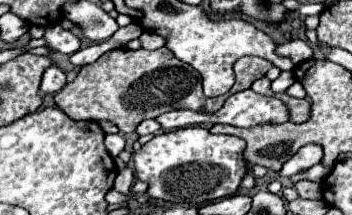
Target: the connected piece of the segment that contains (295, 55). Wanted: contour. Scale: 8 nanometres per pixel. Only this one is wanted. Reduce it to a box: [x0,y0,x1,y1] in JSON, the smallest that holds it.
[276,39,313,64]

